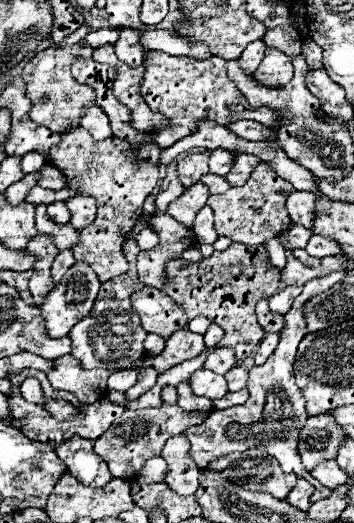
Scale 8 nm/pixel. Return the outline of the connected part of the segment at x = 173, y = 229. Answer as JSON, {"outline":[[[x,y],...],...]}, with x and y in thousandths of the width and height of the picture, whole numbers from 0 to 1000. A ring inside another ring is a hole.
{"outline":[[[435,409],[418,421],[418,432],[452,451],[452,463],[412,482],[390,486],[390,532],[429,551],[458,554],[475,543],[469,509],[480,497],[508,493],[514,482],[554,467],[554,451],[537,432],[486,421],[480,409]]]}

